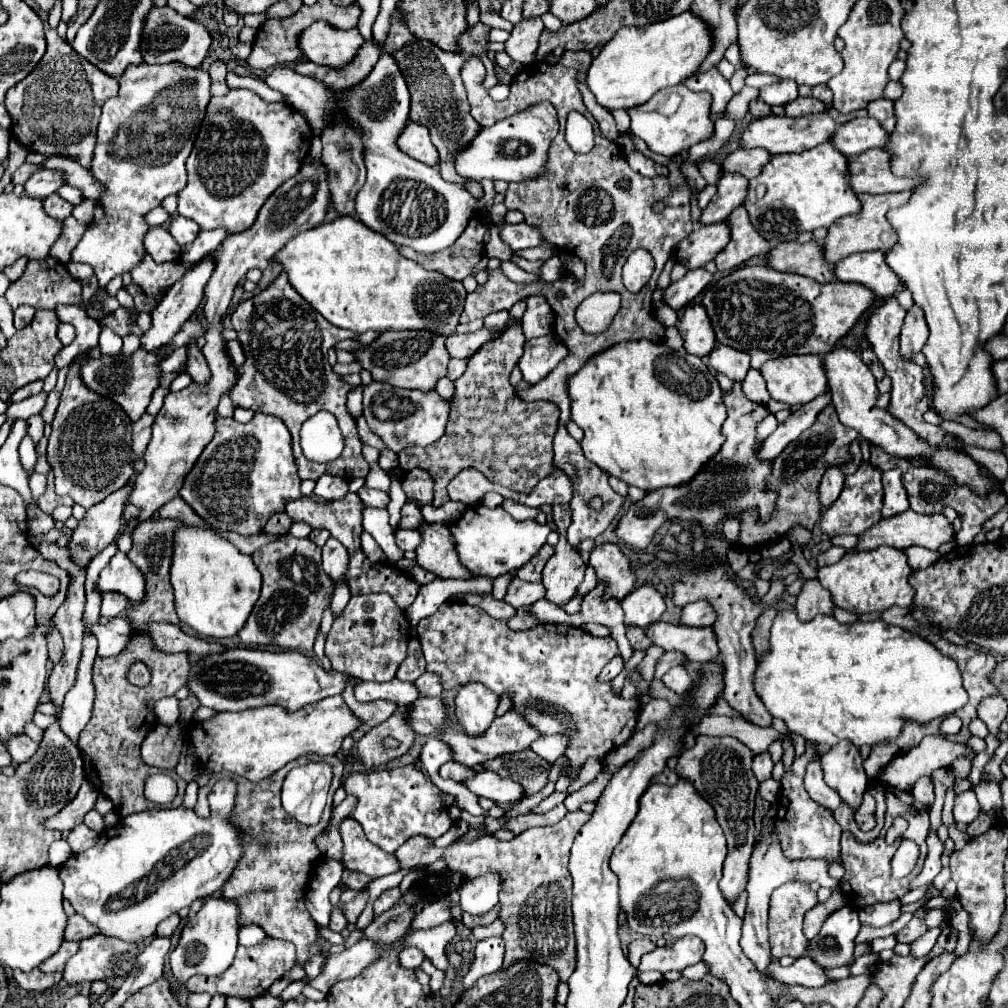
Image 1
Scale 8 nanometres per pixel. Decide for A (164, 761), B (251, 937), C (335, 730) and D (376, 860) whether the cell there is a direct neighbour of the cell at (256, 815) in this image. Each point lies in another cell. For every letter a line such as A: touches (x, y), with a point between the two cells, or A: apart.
A: apart
B: touches (256, 925)
C: touches (282, 766)
D: touches (340, 836)

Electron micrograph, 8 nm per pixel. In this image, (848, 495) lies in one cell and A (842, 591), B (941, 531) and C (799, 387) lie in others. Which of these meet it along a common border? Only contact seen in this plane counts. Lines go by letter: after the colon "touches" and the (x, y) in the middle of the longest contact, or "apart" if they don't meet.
A: apart
B: touches (869, 527)
C: apart

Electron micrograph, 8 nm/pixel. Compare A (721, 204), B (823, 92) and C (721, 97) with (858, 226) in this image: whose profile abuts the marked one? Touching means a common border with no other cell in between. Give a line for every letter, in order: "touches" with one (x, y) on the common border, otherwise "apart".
A: apart
B: apart
C: apart

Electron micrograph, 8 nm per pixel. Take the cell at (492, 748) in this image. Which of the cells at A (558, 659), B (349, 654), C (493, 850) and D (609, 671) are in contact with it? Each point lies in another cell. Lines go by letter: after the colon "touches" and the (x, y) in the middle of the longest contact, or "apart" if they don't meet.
A: touches (527, 721)
B: apart
C: apart
D: apart

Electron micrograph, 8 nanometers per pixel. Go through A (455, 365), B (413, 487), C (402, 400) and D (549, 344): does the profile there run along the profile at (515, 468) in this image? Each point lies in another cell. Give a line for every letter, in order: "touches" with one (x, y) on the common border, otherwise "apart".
A: touches (463, 371)
B: touches (431, 479)
C: touches (433, 441)
D: touches (522, 354)

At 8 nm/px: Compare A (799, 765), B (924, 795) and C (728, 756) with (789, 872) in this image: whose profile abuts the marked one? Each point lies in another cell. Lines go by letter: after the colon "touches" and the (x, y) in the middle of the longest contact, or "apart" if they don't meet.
A: touches (808, 858)
B: apart
C: touches (749, 862)

